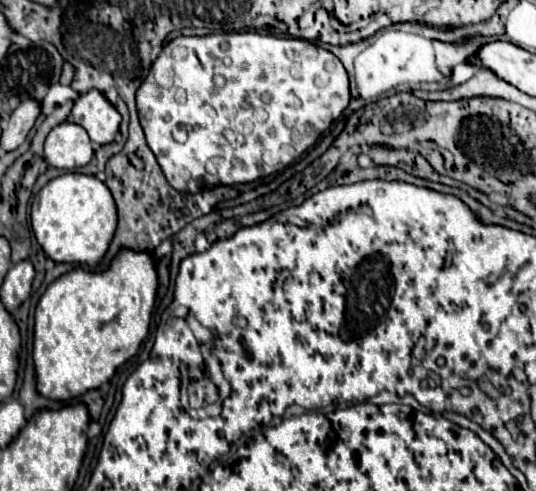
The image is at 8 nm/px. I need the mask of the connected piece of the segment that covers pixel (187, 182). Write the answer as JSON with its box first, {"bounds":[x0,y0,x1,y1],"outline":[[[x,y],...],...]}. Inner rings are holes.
{"bounds":[137,32,351,194],"outline":[[[227,32],[227,34],[207,34],[207,36],[179,36],[179,38],[173,38],[171,42],[167,42],[163,46],[159,58],[151,64],[151,70],[149,70],[145,82],[137,90],[137,112],[139,112],[139,120],[141,120],[141,126],[147,136],[147,144],[153,150],[169,184],[179,192],[195,194],[195,192],[199,192],[203,188],[211,188],[215,184],[231,186],[231,184],[241,184],[241,182],[253,182],[257,178],[269,176],[269,174],[285,168],[297,156],[301,156],[309,146],[313,146],[317,142],[321,132],[327,130],[333,124],[333,120],[337,120],[341,116],[341,112],[347,108],[349,100],[351,100],[351,94],[349,94],[347,70],[343,68],[339,58],[335,58],[329,50],[315,46],[307,40],[299,40],[299,38],[279,38],[279,36],[271,36],[271,34],[263,36],[257,32]],[[177,130],[187,132],[187,138],[183,138],[183,140],[175,138]]]}

